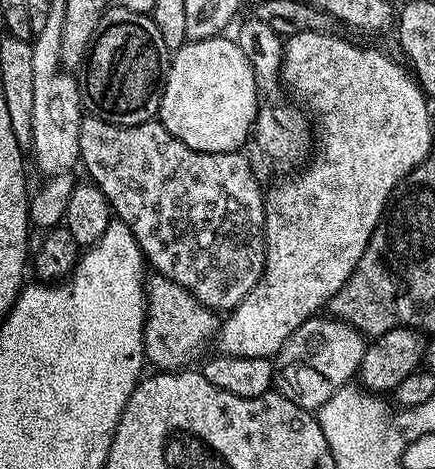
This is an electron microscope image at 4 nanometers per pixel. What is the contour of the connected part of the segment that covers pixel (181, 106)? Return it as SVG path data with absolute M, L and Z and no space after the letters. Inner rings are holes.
M226 38L188 41L170 56L170 68L166 71L166 84L162 86L162 100L156 119L164 125L164 129L168 129L168 133L172 133L172 137L184 141L188 149L204 153L237 151L245 139L247 142L251 138L254 122L258 119L260 92L250 56L238 48L233 38Z

